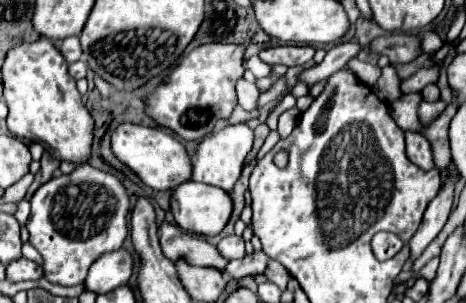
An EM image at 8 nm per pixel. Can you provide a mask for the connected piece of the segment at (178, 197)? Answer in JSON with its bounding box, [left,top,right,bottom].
[170,180,232,236]

